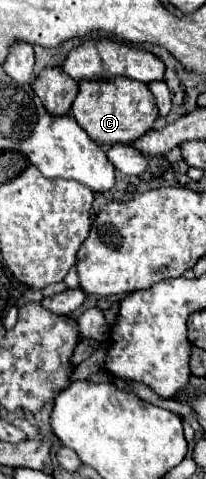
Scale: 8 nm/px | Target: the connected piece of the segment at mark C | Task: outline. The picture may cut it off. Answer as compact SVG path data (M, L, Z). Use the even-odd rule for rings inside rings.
M129 78L115 80L99 80L99 82L83 82L79 84L79 94L73 102L71 114L77 124L89 134L89 138L97 144L129 144L141 138L147 130L153 128L157 120L155 98L149 88L141 82L133 82Z

